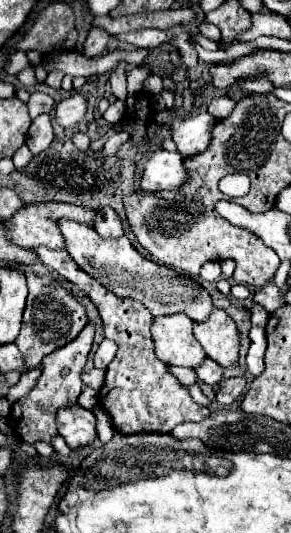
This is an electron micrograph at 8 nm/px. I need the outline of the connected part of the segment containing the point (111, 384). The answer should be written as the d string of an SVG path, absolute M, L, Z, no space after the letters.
M45 246L31 250L45 266L55 270L61 278L69 280L91 298L101 314L105 338L117 342L119 346L117 356L107 368L105 384L99 390L99 406L109 412L113 426L119 432L171 432L181 422L199 422L209 416L209 408L199 406L189 396L187 388L167 372L167 364L161 364L161 360L153 356L153 338L149 336L149 320L153 320L153 316L145 310L145 306L135 304L135 300L119 300L111 292L105 292L101 284L91 280L91 276L85 276L85 272L81 272L81 268L77 268L77 264L69 260L69 254L65 250L49 250Z

